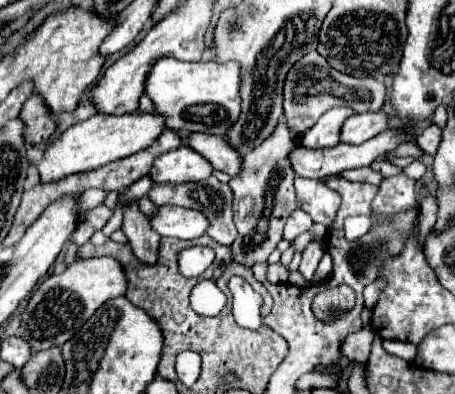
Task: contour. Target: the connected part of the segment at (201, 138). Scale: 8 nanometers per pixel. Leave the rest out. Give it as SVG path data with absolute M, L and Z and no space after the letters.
M202 132L190 134L188 146L198 150L202 156L206 156L206 160L210 160L216 170L222 170L232 178L242 174L242 166L244 166L242 156L222 136L210 136Z

